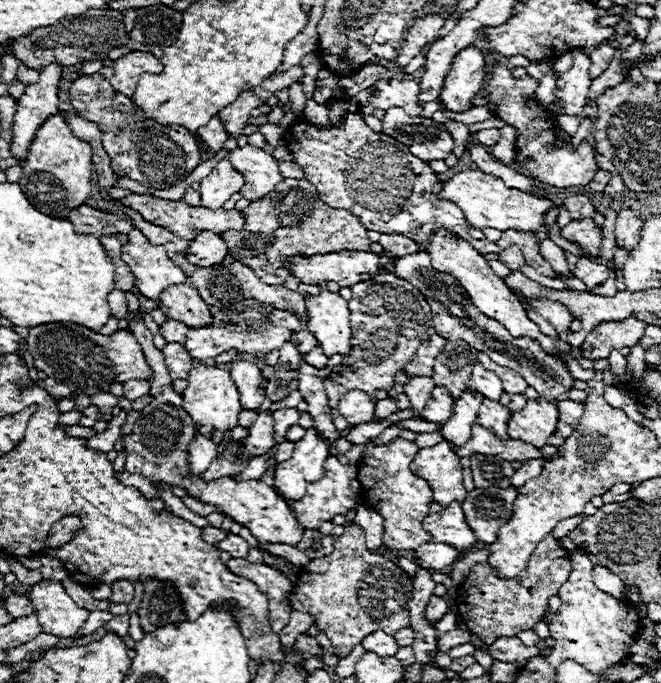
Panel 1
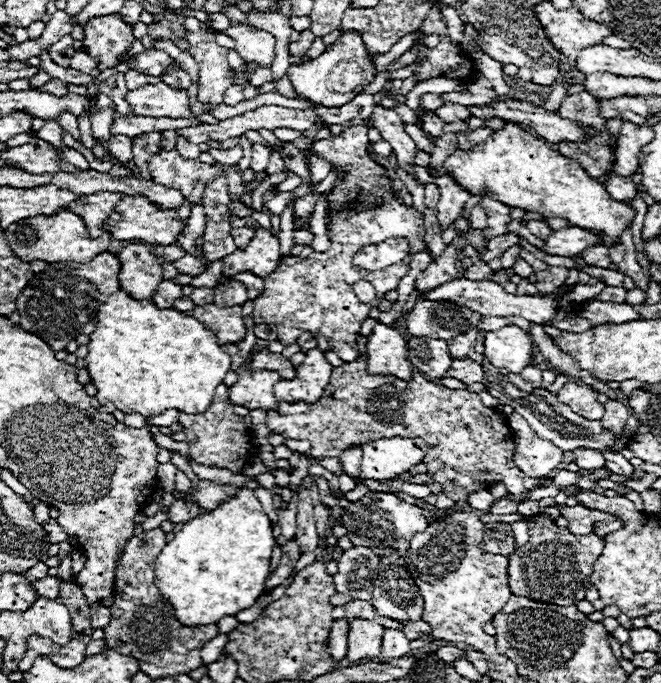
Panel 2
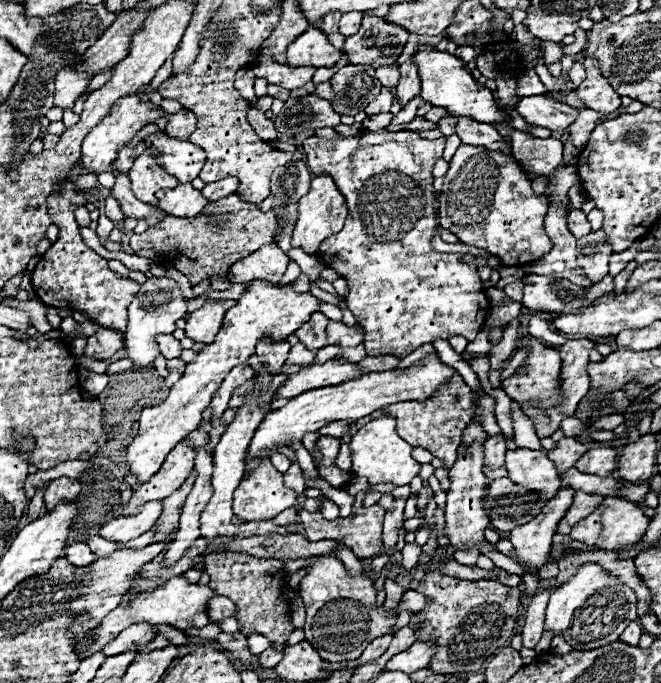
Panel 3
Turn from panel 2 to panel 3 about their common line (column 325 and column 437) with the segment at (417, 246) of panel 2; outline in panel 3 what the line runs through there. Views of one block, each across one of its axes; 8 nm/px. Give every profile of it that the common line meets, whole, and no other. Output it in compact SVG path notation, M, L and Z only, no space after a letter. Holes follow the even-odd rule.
M410 130L362 132L358 136L338 136L332 140L310 136L302 142L310 170L332 176L348 202L350 214L342 232L324 240L318 256L328 268L334 268L348 280L350 292L346 294L346 306L366 330L364 346L368 356L394 354L404 358L422 344L432 344L436 338L448 340L454 334L472 342L486 322L490 302L482 290L478 268L462 264L462 254L442 254L430 244L436 228L432 168L434 162L442 158L444 144L446 136L426 140Z

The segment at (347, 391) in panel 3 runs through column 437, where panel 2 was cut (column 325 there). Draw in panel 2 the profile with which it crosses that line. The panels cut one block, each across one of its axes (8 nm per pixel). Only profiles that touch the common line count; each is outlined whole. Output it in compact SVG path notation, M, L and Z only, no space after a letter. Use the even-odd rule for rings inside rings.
M314 348L306 352L306 358L296 366L294 380L280 380L274 386L274 396L286 402L308 402L314 404L324 396L324 390L330 382L332 366L328 364L322 350Z

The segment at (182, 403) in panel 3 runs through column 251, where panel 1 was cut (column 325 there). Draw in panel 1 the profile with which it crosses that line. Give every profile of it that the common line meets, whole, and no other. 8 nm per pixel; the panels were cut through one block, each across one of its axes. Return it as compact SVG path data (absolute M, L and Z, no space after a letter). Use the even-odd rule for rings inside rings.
M320 284L322 292L318 296L306 298L308 308L308 332L318 340L318 346L324 350L324 356L348 354L350 348L350 310L348 302L340 294L328 292L326 284Z

